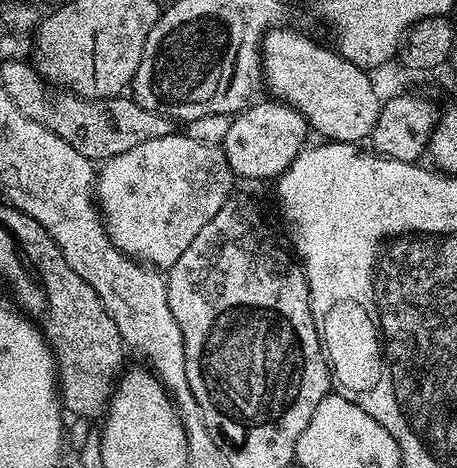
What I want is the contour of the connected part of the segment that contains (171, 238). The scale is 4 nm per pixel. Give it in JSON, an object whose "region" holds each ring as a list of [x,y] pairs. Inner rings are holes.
{"region":[[[174,134],[151,138],[151,142],[143,142],[143,146],[127,150],[127,154],[104,161],[95,176],[95,199],[107,234],[119,250],[142,264],[167,270],[179,262],[179,257],[187,246],[191,246],[195,234],[199,234],[199,230],[203,230],[203,226],[219,214],[234,191],[233,183],[235,177],[229,168],[224,147],[196,140],[187,134]]]}

